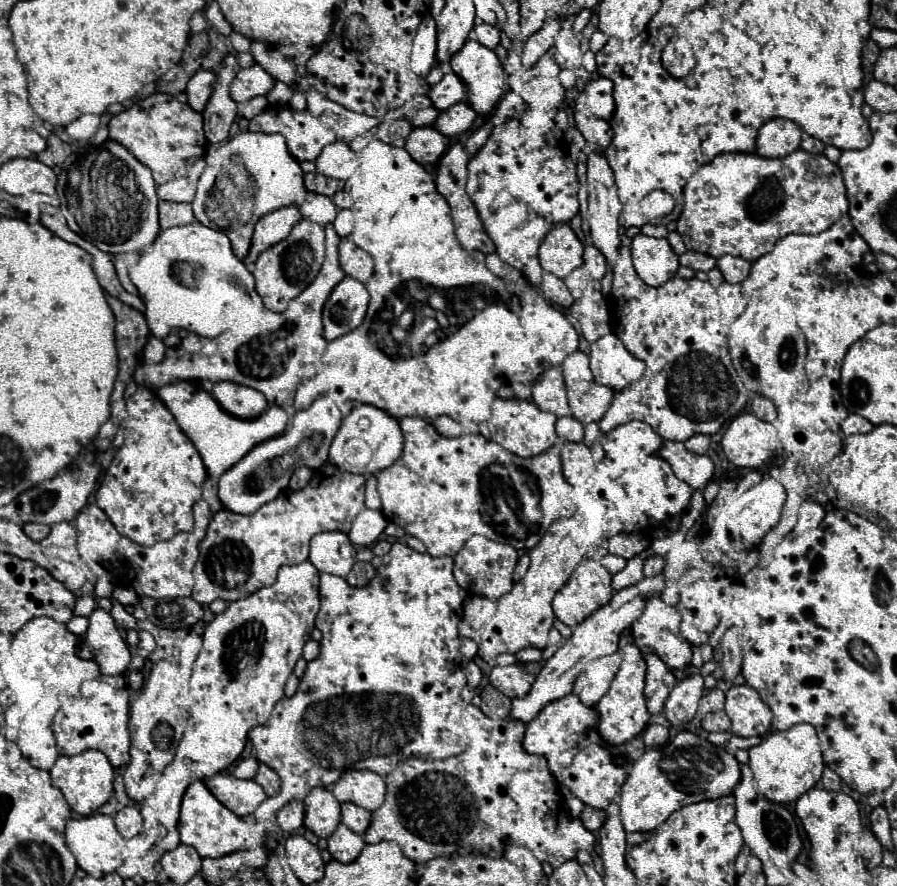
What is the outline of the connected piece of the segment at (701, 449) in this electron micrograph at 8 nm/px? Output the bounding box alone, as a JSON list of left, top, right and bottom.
[685,434,709,454]

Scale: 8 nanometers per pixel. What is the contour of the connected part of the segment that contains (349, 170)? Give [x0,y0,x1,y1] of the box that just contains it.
[317,140,357,180]

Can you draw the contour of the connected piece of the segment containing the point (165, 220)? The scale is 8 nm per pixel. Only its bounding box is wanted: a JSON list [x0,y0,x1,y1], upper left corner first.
[159,202,193,228]

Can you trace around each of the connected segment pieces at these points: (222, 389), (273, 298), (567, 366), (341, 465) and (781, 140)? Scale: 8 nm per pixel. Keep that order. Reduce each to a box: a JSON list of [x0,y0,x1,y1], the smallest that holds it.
[[211,382,269,420],[253,218,325,312],[561,350,613,424],[328,404,403,474],[757,118,803,158]]

